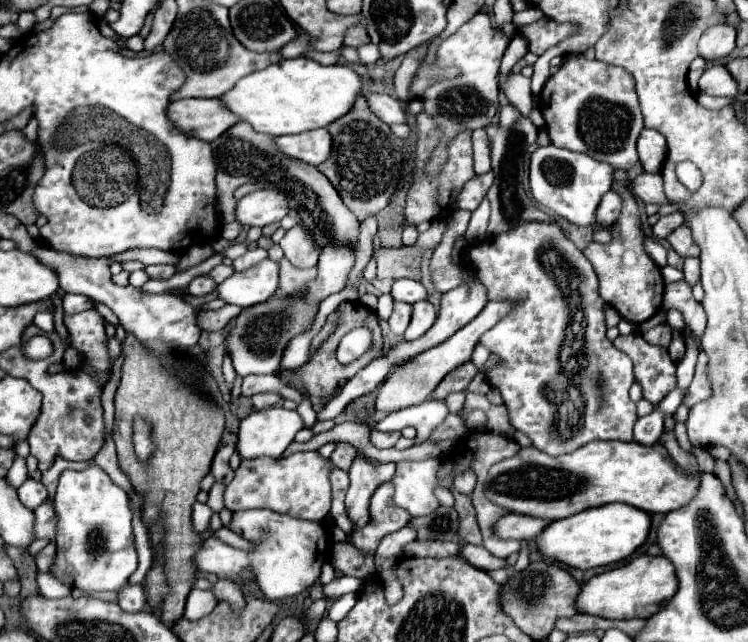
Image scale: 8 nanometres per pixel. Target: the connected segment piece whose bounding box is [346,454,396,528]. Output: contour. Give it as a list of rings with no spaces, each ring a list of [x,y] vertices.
[[[358,454],[348,470],[350,488],[346,494],[346,508],[358,528],[368,524],[368,504],[374,490],[394,476],[394,464],[370,464],[364,454]]]

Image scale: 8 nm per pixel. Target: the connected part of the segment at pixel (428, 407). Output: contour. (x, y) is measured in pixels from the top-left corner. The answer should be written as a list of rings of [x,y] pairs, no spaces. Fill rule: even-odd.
[[[426,400],[422,404],[408,406],[388,414],[384,420],[376,422],[376,430],[392,432],[392,430],[402,430],[406,426],[414,426],[418,430],[418,436],[415,437],[416,444],[422,444],[424,440],[428,440],[432,428],[446,418],[446,414],[448,408],[444,400]]]

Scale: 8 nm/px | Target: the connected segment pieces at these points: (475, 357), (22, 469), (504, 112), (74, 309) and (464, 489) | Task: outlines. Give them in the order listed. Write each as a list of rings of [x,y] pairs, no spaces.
[[[478,342],[478,344],[476,344],[476,348],[474,348],[474,354],[472,354],[472,362],[476,364],[476,368],[484,366],[484,364],[486,364],[486,360],[488,360],[488,356],[490,356],[490,350],[486,350],[486,346]]]
[[[16,458],[16,462],[12,464],[10,472],[6,474],[6,482],[12,486],[12,488],[20,488],[20,484],[28,478],[28,472],[26,472],[26,464],[22,458]]]
[[[504,104],[498,112],[498,126],[500,128],[510,128],[512,124],[516,124],[518,118],[520,118],[520,112],[512,104]]]
[[[66,294],[64,296],[64,314],[66,316],[84,312],[84,310],[88,310],[92,306],[94,306],[94,300],[88,298],[88,296],[82,296],[82,294]]]
[[[470,468],[454,478],[454,488],[462,494],[472,494],[474,484],[476,484],[476,476],[474,476],[474,470],[470,470]]]

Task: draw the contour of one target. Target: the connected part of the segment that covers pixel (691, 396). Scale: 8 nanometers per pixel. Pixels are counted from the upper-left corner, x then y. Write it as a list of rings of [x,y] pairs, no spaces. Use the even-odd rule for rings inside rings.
[[[700,350],[694,380],[692,380],[692,384],[688,386],[688,390],[686,390],[686,406],[688,406],[688,408],[692,408],[694,404],[698,404],[698,402],[702,402],[702,400],[706,400],[706,398],[710,396],[710,382],[708,382],[708,378],[706,378],[706,362],[708,362],[708,358],[706,358],[706,354]]]

